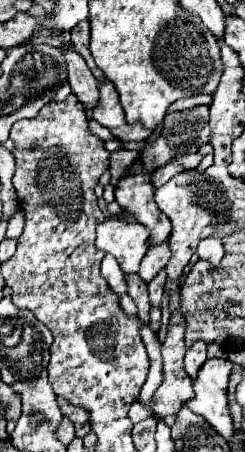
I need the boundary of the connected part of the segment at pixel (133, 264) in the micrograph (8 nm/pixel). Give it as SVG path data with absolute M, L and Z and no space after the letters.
M107 217L97 225L97 249L111 253L123 273L137 273L143 255L147 253L149 231L139 223L127 223L119 217Z

